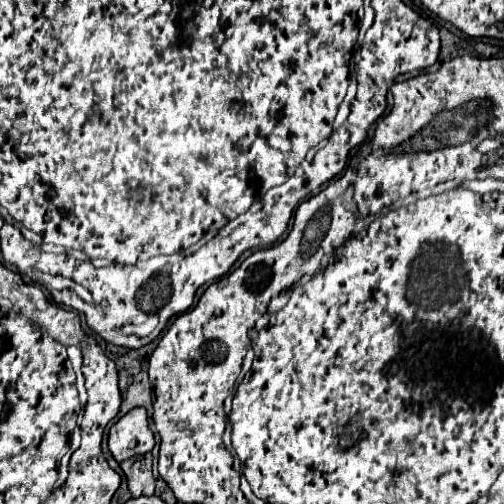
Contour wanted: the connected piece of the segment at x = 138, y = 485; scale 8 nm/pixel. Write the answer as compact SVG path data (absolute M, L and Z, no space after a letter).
M151 453L143 455L143 459L127 459L121 463L121 469L127 477L129 491L133 497L153 495L155 479L151 475Z

